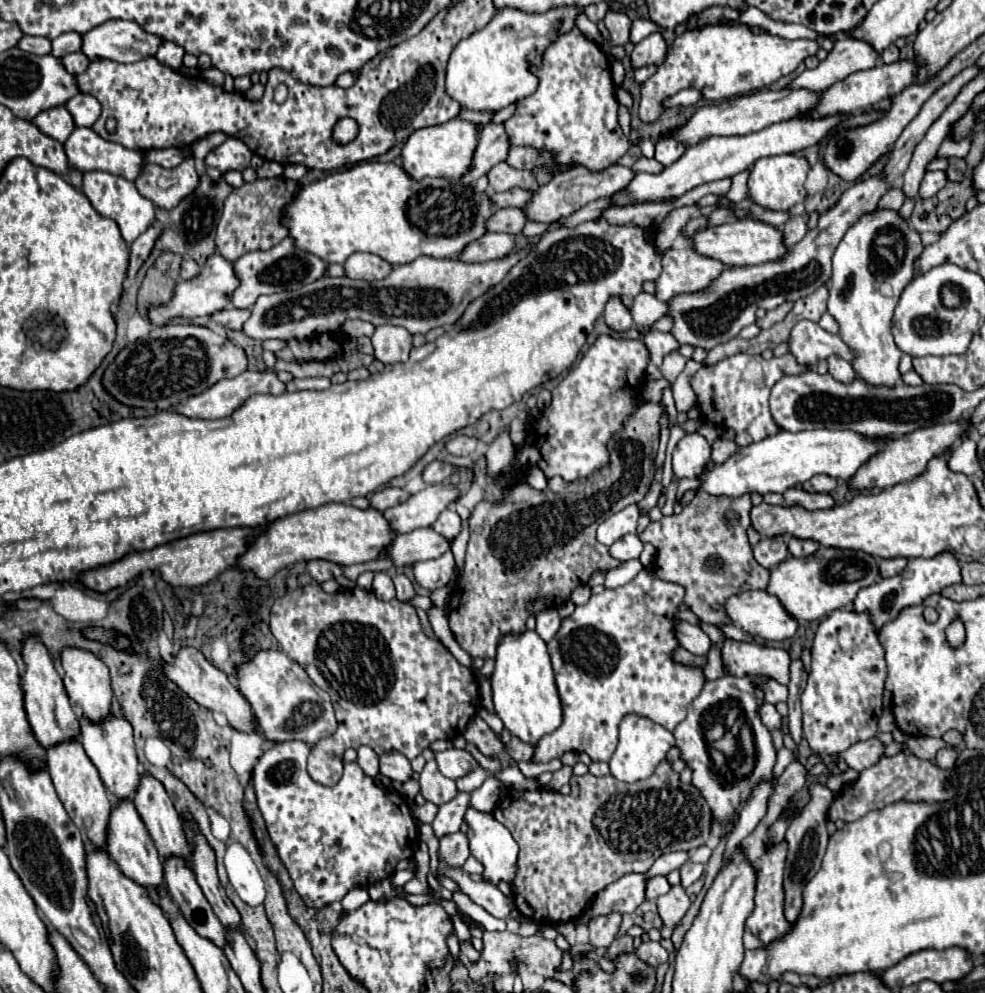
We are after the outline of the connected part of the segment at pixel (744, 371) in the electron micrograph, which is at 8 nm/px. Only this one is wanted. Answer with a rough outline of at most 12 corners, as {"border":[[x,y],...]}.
{"border":[[789,352],[735,354],[691,380],[703,420],[747,446],[781,430],[771,386],[803,368]]}

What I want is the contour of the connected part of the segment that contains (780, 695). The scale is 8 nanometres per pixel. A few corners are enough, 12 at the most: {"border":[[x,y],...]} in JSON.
{"border":[[769,680],[763,686],[765,702],[787,700],[787,686]]}

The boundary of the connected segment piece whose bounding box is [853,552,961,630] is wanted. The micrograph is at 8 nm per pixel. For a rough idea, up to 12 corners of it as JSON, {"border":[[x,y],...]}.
{"border":[[943,552],[909,558],[907,568],[859,590],[881,630],[899,610],[961,582],[959,562]]}

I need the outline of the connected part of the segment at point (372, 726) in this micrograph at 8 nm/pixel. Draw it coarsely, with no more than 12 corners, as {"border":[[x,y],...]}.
{"border":[[309,584],[271,632],[325,690],[347,748],[413,760],[465,732],[479,684],[413,606]]}

